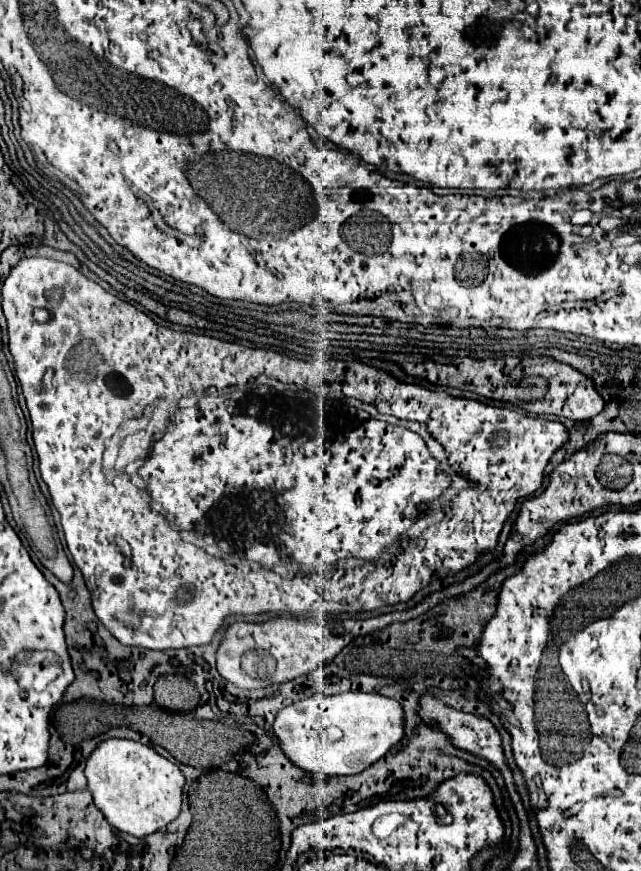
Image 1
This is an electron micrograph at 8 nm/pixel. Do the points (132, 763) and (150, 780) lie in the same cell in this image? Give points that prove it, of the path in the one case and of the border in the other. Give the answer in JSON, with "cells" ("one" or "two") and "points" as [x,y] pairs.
{"cells":"one","points":[[143,769]]}

